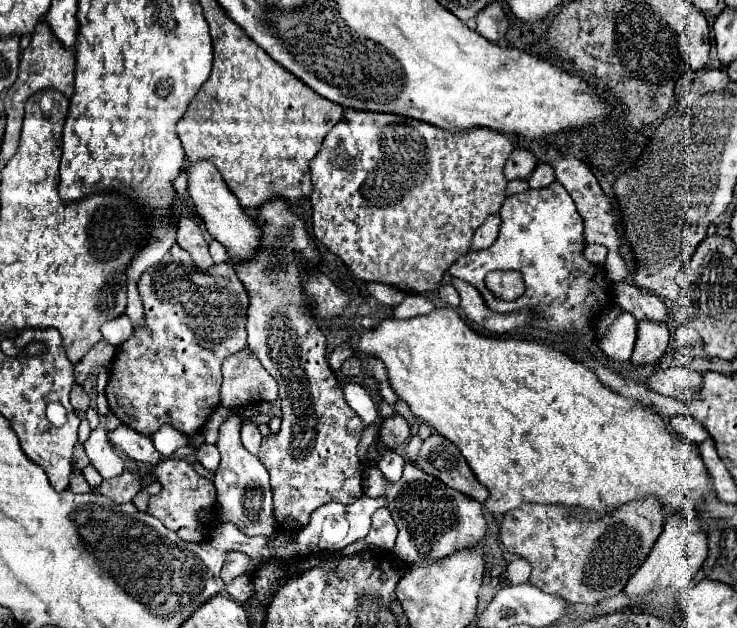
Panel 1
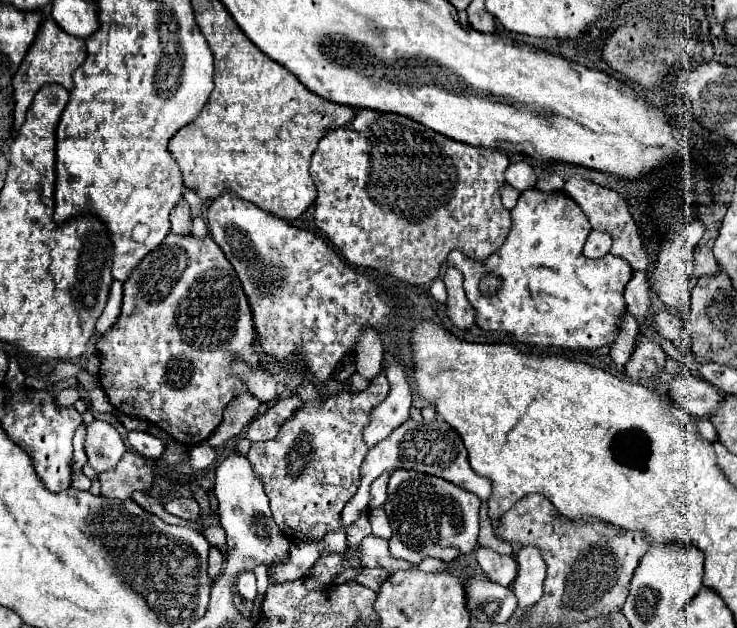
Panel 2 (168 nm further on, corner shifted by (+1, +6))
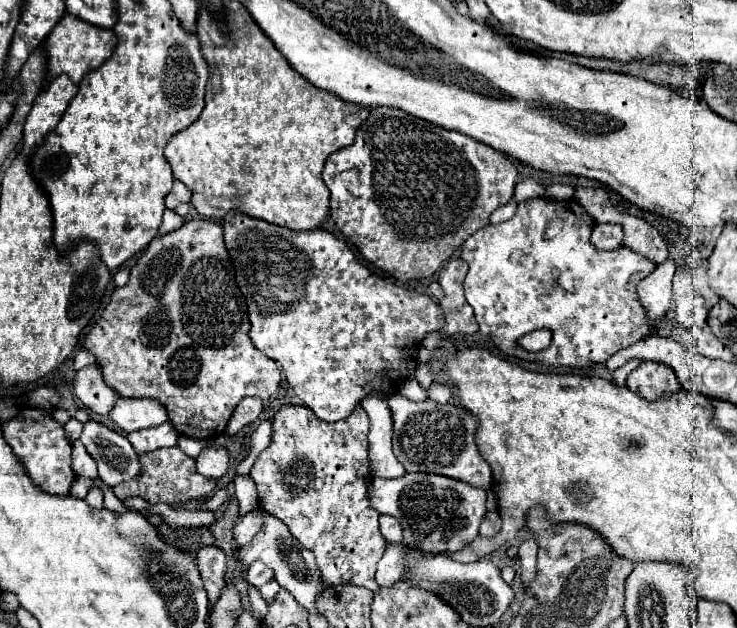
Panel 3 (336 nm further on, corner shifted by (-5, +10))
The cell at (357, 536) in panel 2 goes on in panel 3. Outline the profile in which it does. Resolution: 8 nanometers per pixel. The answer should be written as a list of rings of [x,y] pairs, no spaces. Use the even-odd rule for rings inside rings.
[[[284,404],[272,418],[272,440],[266,450],[262,450],[252,466],[252,480],[256,482],[260,506],[280,518],[294,538],[316,554],[318,568],[322,572],[324,589],[336,584],[354,584],[366,586],[372,592],[378,592],[374,572],[376,564],[386,550],[386,542],[378,530],[378,512],[370,506],[368,484],[372,480],[368,464],[368,416],[358,406],[346,420],[324,422],[310,408]]]

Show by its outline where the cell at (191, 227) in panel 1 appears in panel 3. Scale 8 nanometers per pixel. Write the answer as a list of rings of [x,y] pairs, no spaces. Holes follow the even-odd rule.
[[[174,180],[174,186],[172,186],[172,190],[166,194],[166,208],[170,208],[170,210],[174,210],[174,206],[178,206],[180,202],[184,202],[184,200],[190,200],[190,190],[182,184],[182,182],[178,182],[178,180]]]

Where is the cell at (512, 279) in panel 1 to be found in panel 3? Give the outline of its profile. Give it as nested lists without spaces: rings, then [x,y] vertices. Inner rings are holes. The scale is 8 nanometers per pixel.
[[[378,106],[378,108],[372,108],[370,112],[370,118],[358,128],[358,134],[356,134],[356,142],[348,148],[342,148],[338,152],[334,152],[328,160],[326,160],[326,166],[324,166],[324,172],[322,172],[322,178],[324,178],[324,184],[328,186],[330,190],[330,216],[332,220],[336,222],[336,226],[340,228],[340,232],[358,248],[358,252],[364,256],[364,260],[368,260],[370,264],[378,266],[380,270],[388,272],[392,278],[396,278],[398,282],[408,282],[408,280],[420,280],[420,278],[430,278],[432,274],[436,274],[440,268],[442,268],[442,262],[448,260],[462,244],[466,238],[470,238],[476,230],[484,228],[488,224],[488,218],[490,214],[506,204],[512,196],[514,196],[514,186],[516,186],[516,166],[502,154],[494,152],[490,146],[466,136],[466,134],[460,134],[460,132],[452,132],[452,130],[446,130],[446,128],[440,128],[436,124],[430,124],[426,120],[420,120],[420,118],[414,118],[410,116],[408,112],[404,110],[398,110],[398,108],[386,108],[386,106]]]

